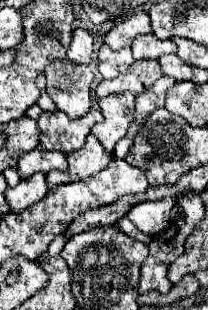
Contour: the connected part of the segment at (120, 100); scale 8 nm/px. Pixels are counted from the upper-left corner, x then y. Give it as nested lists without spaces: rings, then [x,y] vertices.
[[[109,94],[105,98],[99,98],[103,122],[95,124],[91,132],[99,138],[99,142],[105,146],[105,150],[113,152],[115,144],[127,134],[129,124],[133,122],[133,108],[135,108],[135,96],[133,94]]]

